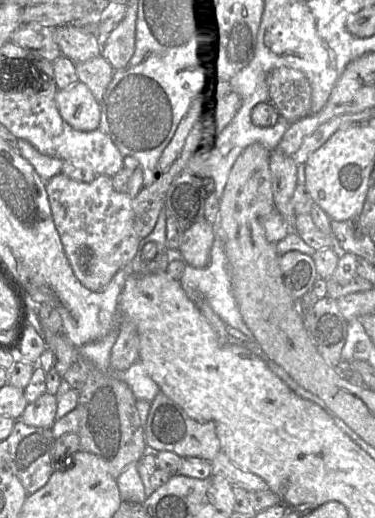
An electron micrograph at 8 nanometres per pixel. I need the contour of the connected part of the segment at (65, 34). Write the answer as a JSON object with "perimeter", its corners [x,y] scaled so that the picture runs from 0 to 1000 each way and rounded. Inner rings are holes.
{"perimeter":[[[195,46],[149,52],[147,79],[165,106],[197,122],[227,120],[267,108],[272,102],[272,83],[264,75]]]}

